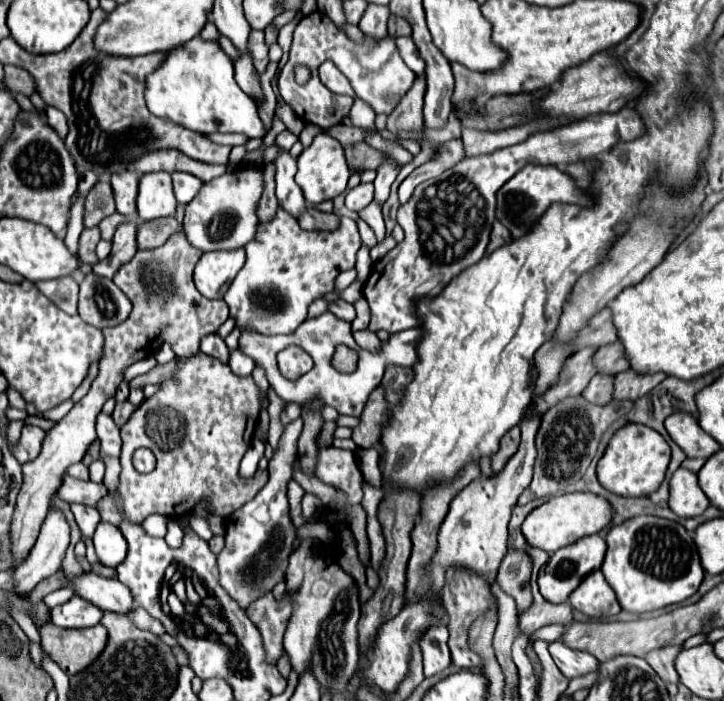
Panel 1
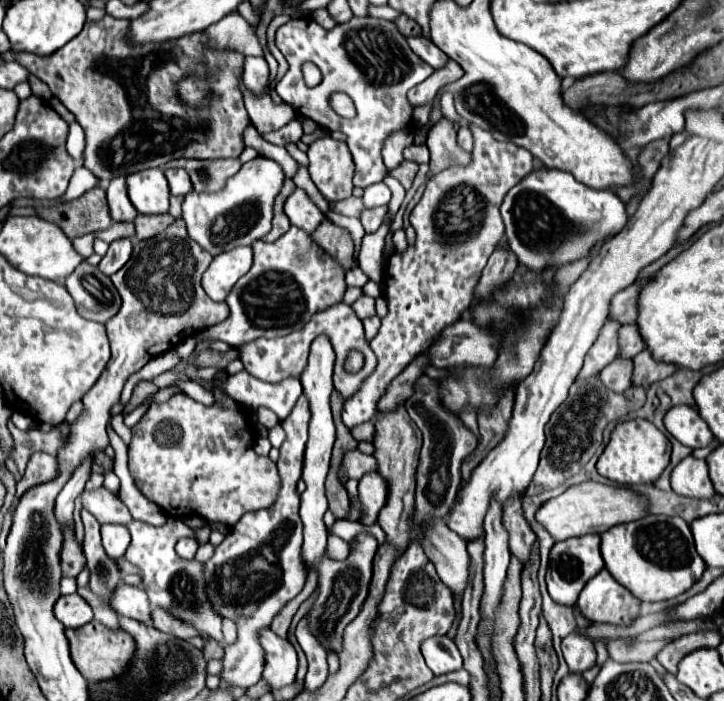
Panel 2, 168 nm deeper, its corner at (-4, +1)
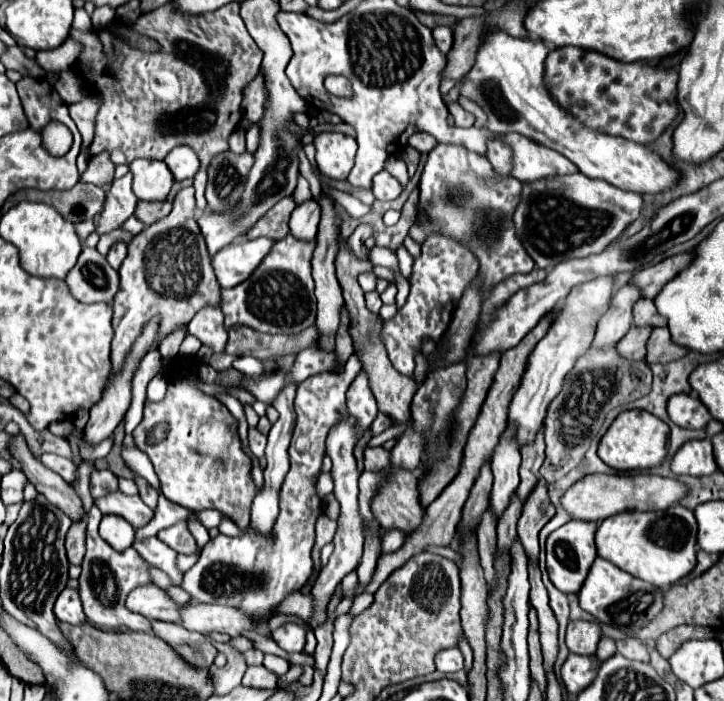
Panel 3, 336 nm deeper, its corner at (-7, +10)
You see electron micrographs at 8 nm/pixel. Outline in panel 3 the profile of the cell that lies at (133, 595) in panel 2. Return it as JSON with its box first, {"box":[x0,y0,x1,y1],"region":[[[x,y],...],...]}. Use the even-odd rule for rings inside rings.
{"box":[127,583,179,623],"region":[[[153,583],[133,589],[127,597],[127,607],[131,611],[141,613],[143,617],[149,617],[151,621],[153,619],[173,621],[173,623],[179,621],[179,613],[177,613],[179,605],[175,601],[171,601],[167,597],[167,593]]]}

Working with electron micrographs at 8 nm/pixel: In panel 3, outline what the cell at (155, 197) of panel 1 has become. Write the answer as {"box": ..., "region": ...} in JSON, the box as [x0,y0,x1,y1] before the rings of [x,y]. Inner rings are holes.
{"box":[129,159,173,201],"region":[[[137,159],[129,165],[133,173],[133,193],[143,201],[163,201],[167,199],[173,175],[163,161]]]}

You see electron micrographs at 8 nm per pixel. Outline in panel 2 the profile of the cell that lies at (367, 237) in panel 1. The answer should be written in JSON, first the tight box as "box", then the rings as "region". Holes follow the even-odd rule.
{"box":[358,222,388,290],"region":[[[384,222],[378,232],[374,234],[366,234],[362,240],[362,250],[360,250],[360,258],[358,258],[358,266],[360,270],[372,280],[376,282],[382,290],[384,290],[384,272],[382,272],[382,250],[384,250],[384,238],[388,234],[388,222]]]}

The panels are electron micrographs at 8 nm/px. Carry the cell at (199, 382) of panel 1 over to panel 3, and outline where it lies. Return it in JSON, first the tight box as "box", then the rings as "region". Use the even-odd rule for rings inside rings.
{"box":[123,357,261,537],"region":[[[178,357],[178,363],[173,364],[174,371],[169,377],[169,389],[165,399],[159,403],[145,403],[143,421],[133,431],[135,443],[141,451],[123,447],[123,459],[131,465],[131,469],[135,469],[141,477],[145,477],[155,489],[159,489],[159,481],[161,481],[161,491],[169,499],[167,501],[159,491],[159,505],[155,509],[155,517],[151,519],[149,525],[141,527],[135,537],[157,535],[163,527],[171,527],[181,519],[189,519],[191,511],[201,511],[201,509],[217,509],[223,515],[231,517],[241,529],[245,529],[245,523],[249,523],[249,507],[253,503],[253,497],[261,491],[259,487],[255,487],[255,481],[251,475],[251,461],[241,451],[236,430],[237,421],[231,417],[229,409],[221,401],[201,393],[195,387],[201,382],[198,373],[199,365],[200,362],[196,357]],[[205,421],[225,421],[225,425],[229,425],[233,433],[233,441],[227,449],[225,459],[199,451],[199,429],[201,425],[205,425]]]}

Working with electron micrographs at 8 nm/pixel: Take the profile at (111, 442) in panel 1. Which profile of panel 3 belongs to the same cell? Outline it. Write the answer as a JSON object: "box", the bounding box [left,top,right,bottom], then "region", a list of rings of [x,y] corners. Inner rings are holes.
{"box":[146,373,168,402],"region":[[[163,373],[156,375],[148,384],[146,391],[146,399],[152,402],[160,401],[164,398],[168,379]]]}

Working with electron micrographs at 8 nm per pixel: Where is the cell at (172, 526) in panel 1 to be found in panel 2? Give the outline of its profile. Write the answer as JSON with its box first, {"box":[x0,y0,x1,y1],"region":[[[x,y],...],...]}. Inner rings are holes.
{"box":[176,538,198,560],"region":[[[182,538],[182,540],[178,540],[178,544],[176,544],[176,552],[178,552],[178,556],[184,558],[184,560],[192,560],[194,554],[196,554],[196,550],[198,550],[198,542],[192,540],[192,538]]]}

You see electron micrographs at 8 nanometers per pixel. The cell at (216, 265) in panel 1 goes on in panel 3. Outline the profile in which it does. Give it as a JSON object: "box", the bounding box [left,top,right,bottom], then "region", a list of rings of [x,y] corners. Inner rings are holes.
{"box":[213,237,273,289],"region":[[[267,237],[239,239],[213,257],[213,269],[223,289],[243,283],[269,253],[273,241]]]}

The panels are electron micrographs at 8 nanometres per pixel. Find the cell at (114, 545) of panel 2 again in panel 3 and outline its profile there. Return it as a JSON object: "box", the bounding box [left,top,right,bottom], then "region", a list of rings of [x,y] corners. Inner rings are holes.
{"box":[99,515,135,551],"region":[[[105,515],[99,525],[99,533],[117,551],[131,547],[133,539],[135,539],[135,529],[123,517]]]}

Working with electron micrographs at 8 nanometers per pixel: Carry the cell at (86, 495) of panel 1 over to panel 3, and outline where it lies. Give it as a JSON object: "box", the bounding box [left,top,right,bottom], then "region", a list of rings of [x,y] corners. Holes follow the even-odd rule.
{"box":[95,489,153,529],"region":[[[119,489],[95,499],[95,505],[103,515],[121,515],[135,529],[147,525],[153,519],[153,509],[149,509],[139,495],[125,495]]]}

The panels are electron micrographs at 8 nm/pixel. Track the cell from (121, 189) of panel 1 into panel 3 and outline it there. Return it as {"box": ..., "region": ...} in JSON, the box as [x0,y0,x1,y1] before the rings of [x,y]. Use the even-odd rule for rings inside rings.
{"box":[93,173,139,235],"region":[[[131,173],[113,181],[113,185],[107,191],[107,201],[105,201],[101,215],[97,215],[93,219],[93,223],[97,227],[95,231],[99,235],[103,235],[103,233],[117,229],[125,219],[129,219],[135,213],[137,201],[139,199],[135,197],[135,193],[131,189]]]}

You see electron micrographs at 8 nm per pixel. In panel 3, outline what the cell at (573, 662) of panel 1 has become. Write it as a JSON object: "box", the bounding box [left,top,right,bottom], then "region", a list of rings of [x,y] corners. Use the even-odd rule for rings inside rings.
{"box":[567,621,601,655],"region":[[[571,621],[567,627],[567,647],[575,655],[595,655],[601,629],[597,623]]]}

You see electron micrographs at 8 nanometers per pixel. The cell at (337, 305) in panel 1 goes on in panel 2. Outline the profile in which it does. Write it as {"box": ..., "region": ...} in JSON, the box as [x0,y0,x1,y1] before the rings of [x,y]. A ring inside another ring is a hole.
{"box":[352,296,376,320],"region":[[[362,296],[358,302],[354,302],[354,304],[352,304],[352,308],[354,308],[354,312],[356,312],[356,316],[358,316],[360,320],[370,318],[370,316],[374,316],[374,314],[376,314],[374,298],[370,298],[370,296]]]}

